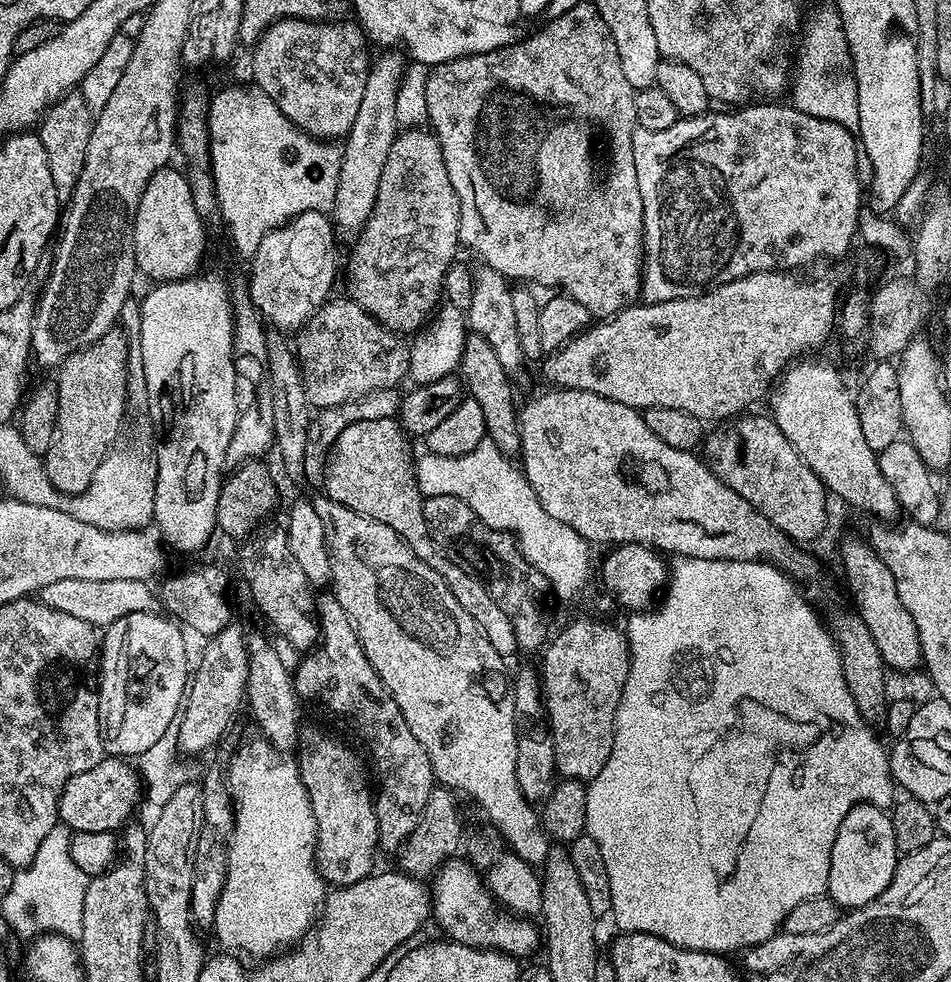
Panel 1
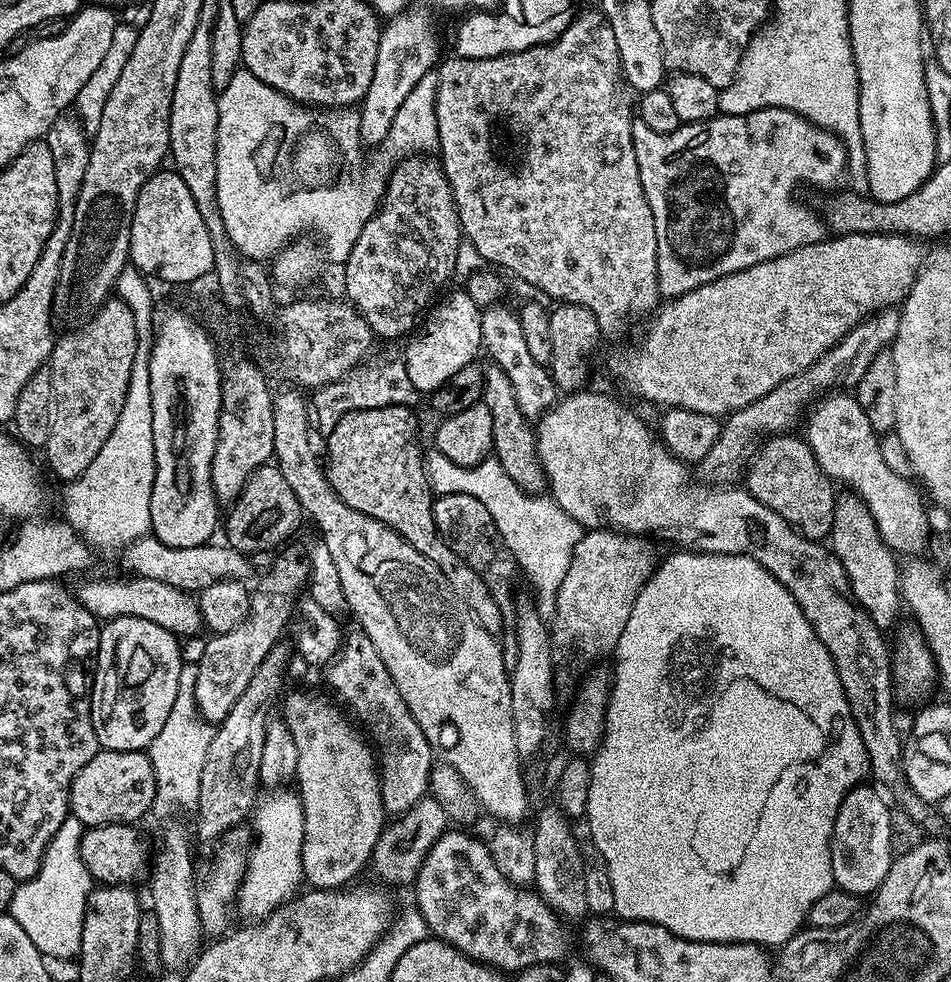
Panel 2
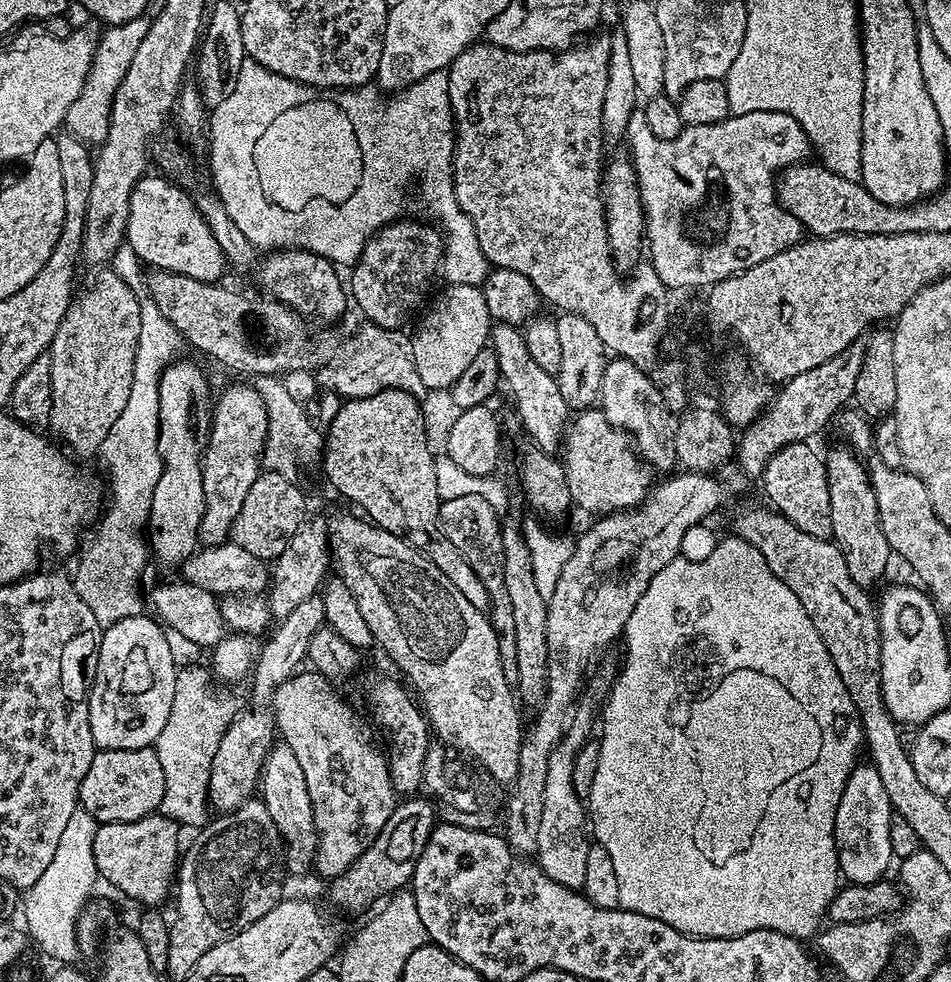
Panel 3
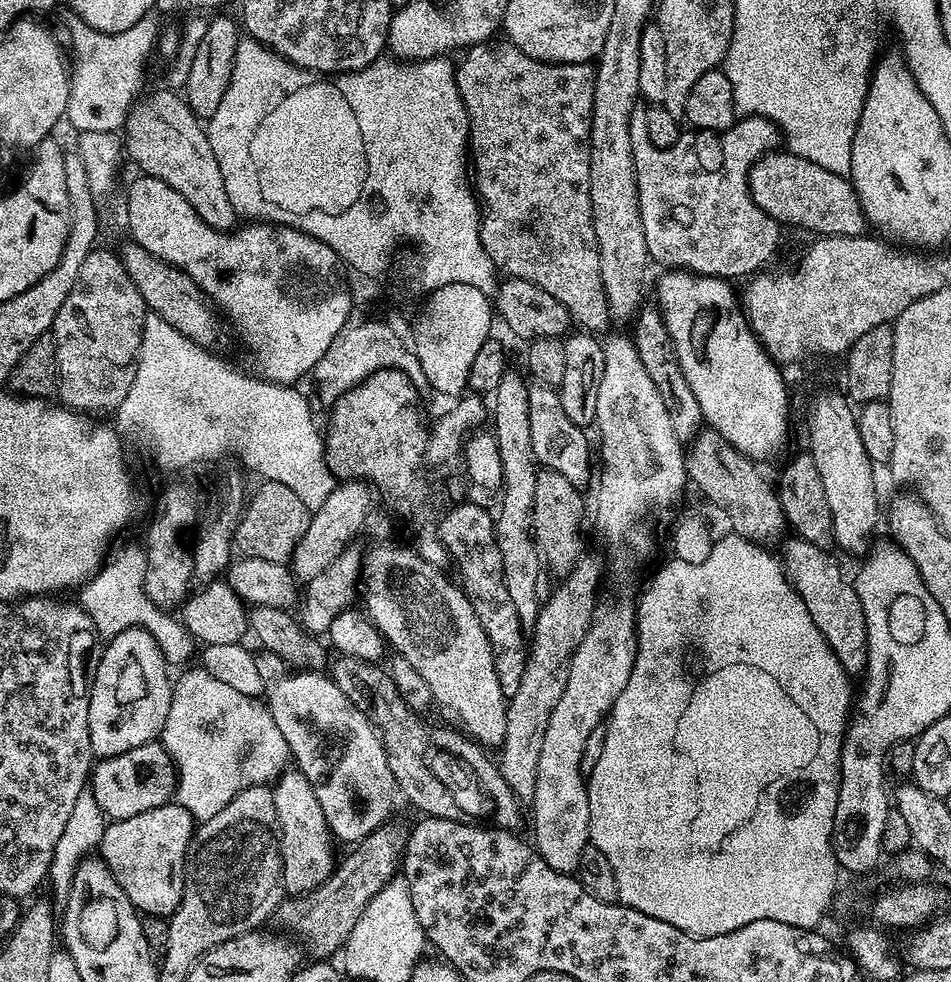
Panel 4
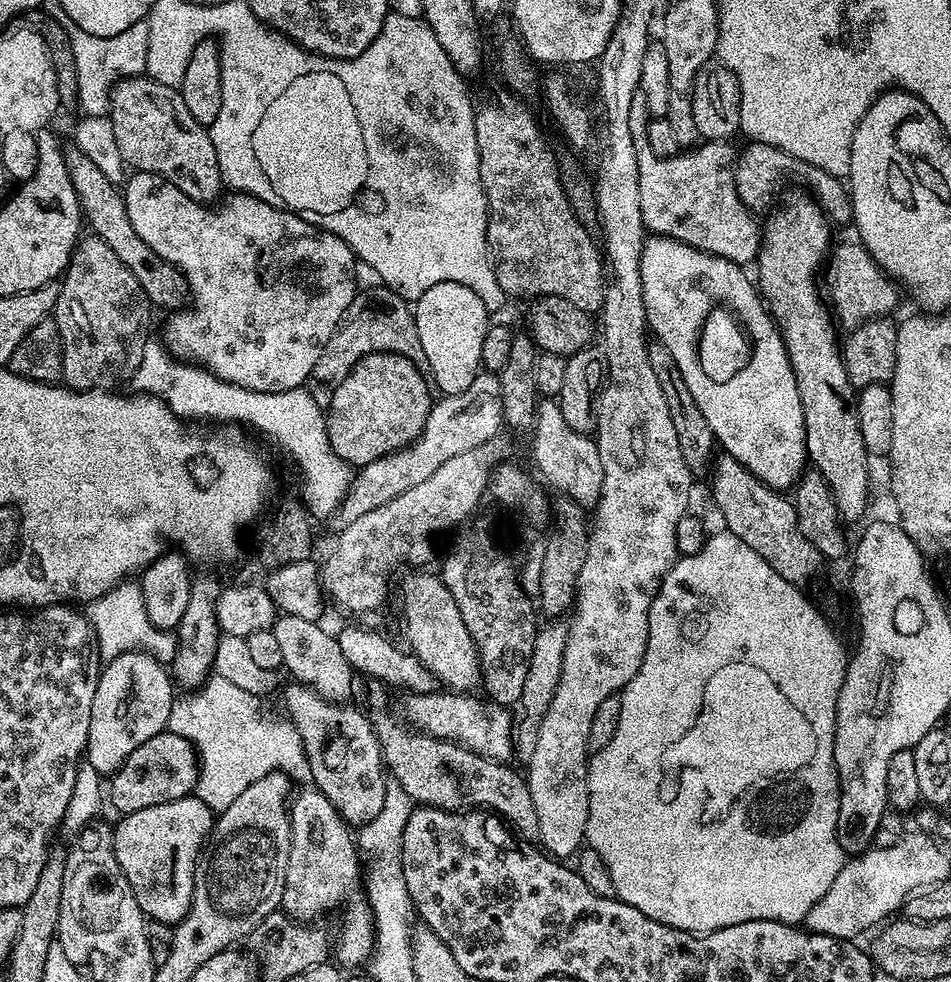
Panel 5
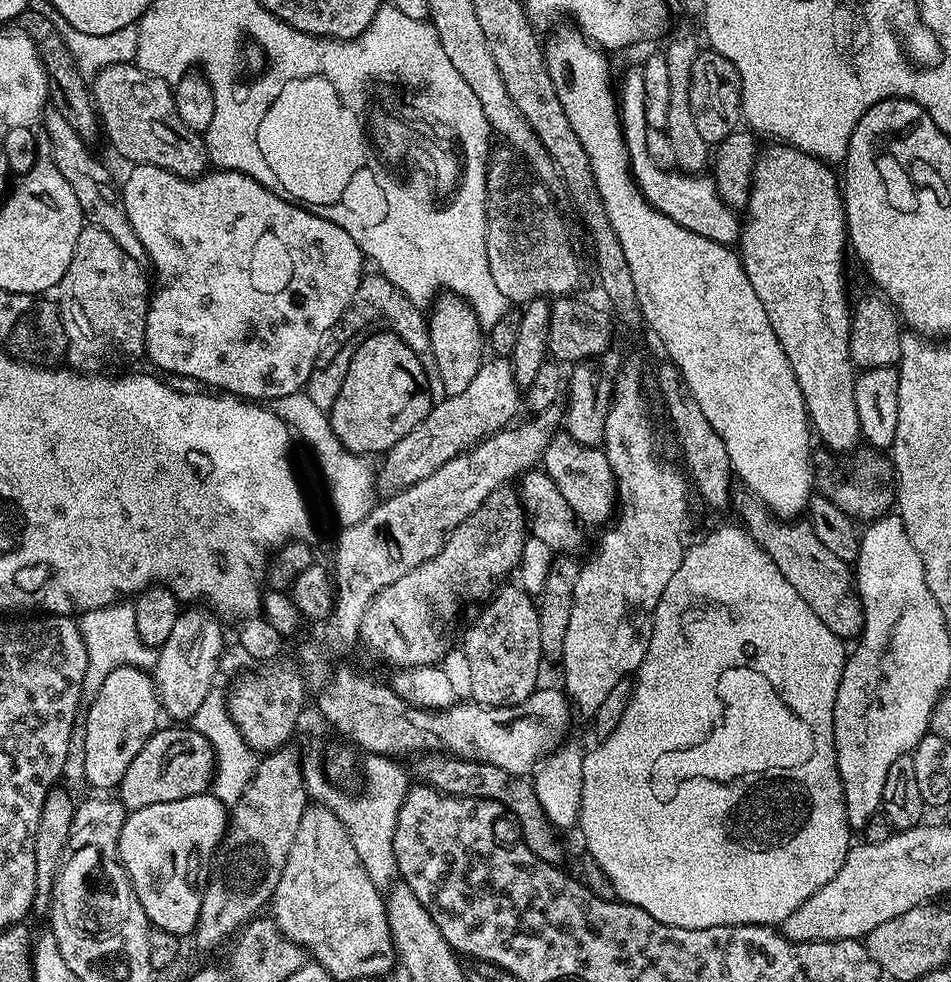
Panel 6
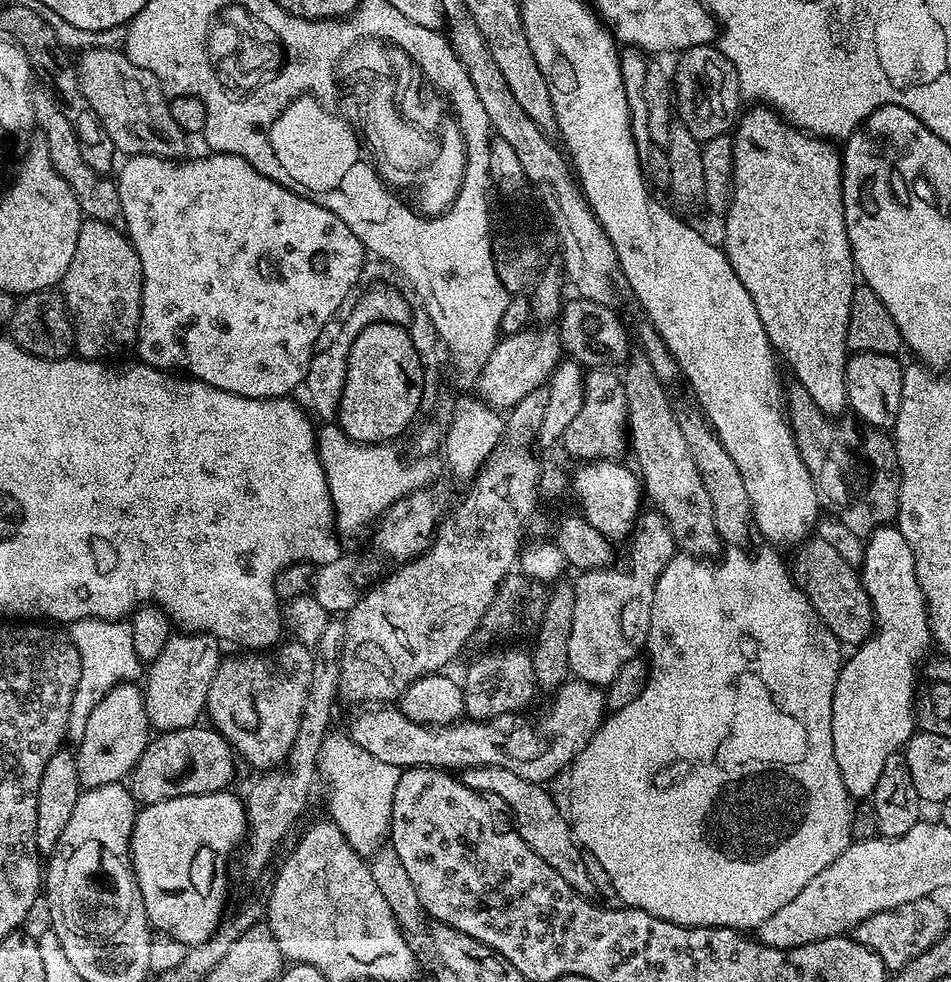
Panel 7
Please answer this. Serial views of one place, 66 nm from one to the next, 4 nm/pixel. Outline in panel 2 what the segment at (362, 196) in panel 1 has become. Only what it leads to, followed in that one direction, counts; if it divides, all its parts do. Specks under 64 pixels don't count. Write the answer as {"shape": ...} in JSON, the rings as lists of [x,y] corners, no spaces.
{"shape":[[[405,10],[383,25],[378,42],[378,62],[374,62],[374,78],[370,78],[370,90],[366,90],[358,105],[361,145],[379,146],[384,141],[402,102],[406,102],[406,94],[437,67],[436,32],[431,28],[427,14],[416,11]]]}

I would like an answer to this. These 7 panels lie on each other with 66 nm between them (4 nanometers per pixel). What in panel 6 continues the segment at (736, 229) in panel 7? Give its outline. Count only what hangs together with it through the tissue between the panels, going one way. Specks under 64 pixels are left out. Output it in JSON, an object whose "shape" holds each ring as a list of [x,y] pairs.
{"shape":[[[779,142],[773,143],[773,148],[768,148],[759,153],[756,158],[756,169],[752,171],[752,189],[748,195],[748,206],[742,216],[742,223],[740,225],[740,239],[738,241],[738,257],[746,270],[746,278],[750,278],[750,286],[754,286],[754,294],[758,294],[758,302],[762,302],[762,310],[766,310],[766,318],[770,322],[770,326],[774,330],[774,334],[778,338],[778,342],[782,346],[782,350],[786,354],[786,358],[790,362],[790,366],[794,370],[794,378],[798,378],[798,386],[802,390],[802,398],[804,405],[808,411],[808,423],[814,433],[815,439],[820,440],[832,452],[844,452],[848,454],[853,451],[861,443],[862,437],[860,434],[860,427],[858,426],[858,406],[854,406],[854,386],[856,385],[857,373],[854,371],[854,365],[850,358],[850,326],[852,325],[852,313],[850,311],[850,300],[848,304],[848,292],[844,289],[844,248],[846,252],[846,245],[848,244],[848,226],[844,219],[844,197],[842,195],[841,185],[838,183],[838,176],[836,176],[831,167],[825,161],[816,159],[815,156],[807,156],[806,153],[798,151],[796,148],[789,148],[787,144]]]}

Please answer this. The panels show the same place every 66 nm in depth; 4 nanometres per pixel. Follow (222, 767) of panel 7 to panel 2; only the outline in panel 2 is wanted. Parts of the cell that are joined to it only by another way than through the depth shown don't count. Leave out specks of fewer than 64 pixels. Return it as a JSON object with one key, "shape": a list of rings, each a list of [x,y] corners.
{"shape":[[[101,750],[74,778],[68,792],[70,814],[89,828],[107,824],[135,825],[149,815],[155,798],[156,782],[154,766],[147,751],[109,752]]]}

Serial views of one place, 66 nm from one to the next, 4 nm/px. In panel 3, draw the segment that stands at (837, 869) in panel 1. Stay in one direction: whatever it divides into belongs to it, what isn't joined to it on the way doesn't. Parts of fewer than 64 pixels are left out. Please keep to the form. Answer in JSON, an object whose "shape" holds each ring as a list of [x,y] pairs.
{"shape":[[[870,762],[857,763],[852,769],[850,778],[846,782],[846,790],[842,790],[842,802],[838,802],[838,814],[834,814],[834,842],[836,843],[836,857],[838,858],[838,866],[840,867],[840,875],[847,883],[850,884],[873,884],[874,881],[881,879],[885,875],[884,872],[888,868],[888,863],[893,863],[894,857],[890,846],[890,824],[893,814],[892,803],[890,798],[886,798],[886,790],[882,786],[882,778],[878,778],[878,770]]]}

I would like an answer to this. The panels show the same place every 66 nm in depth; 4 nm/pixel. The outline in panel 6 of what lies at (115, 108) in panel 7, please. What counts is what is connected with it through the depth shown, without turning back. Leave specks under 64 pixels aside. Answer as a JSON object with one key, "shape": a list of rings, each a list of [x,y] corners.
{"shape":[[[135,63],[106,66],[97,72],[90,84],[92,102],[96,106],[96,115],[102,125],[103,135],[108,135],[112,148],[124,160],[132,160],[133,165],[149,164],[162,170],[170,170],[185,178],[199,178],[209,167],[208,145],[204,143],[201,133],[190,130],[178,114],[172,97],[174,88],[162,78],[143,72]]]}

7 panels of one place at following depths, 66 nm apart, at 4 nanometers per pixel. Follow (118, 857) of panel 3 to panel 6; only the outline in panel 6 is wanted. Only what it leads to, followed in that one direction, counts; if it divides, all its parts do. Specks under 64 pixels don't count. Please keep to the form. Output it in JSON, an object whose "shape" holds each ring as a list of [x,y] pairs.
{"shape":[[[213,794],[178,798],[178,802],[158,802],[142,810],[131,810],[125,815],[122,834],[118,838],[120,862],[128,871],[134,894],[138,894],[138,902],[142,902],[142,910],[151,927],[161,928],[181,938],[195,933],[202,892],[192,885],[192,868],[199,866],[200,856],[208,858],[215,853],[224,831],[228,829],[229,815],[226,805]]]}

